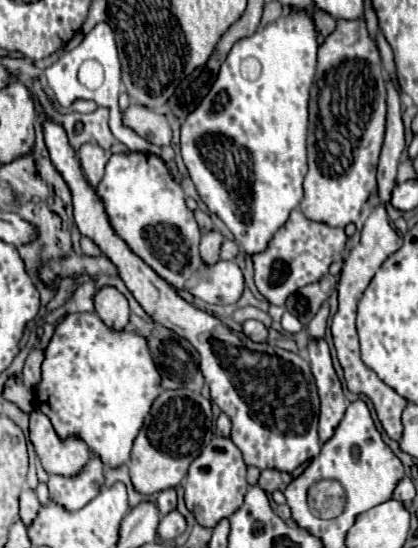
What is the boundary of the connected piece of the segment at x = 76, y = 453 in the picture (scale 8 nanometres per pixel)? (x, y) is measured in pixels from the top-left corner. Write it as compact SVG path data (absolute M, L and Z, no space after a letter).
M41 411L31 413L29 437L49 475L51 473L65 475L65 477L77 475L85 467L85 463L91 459L89 447L85 447L81 439L61 439L53 431L49 417Z

